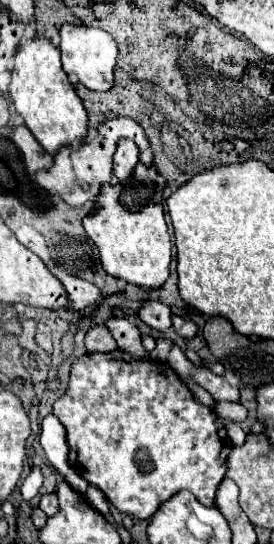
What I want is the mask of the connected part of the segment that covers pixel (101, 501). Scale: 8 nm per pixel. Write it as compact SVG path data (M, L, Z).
M90 485L90 487L88 487L88 491L86 491L86 499L88 499L88 503L90 503L96 511L100 511L102 515L108 515L108 513L110 513L110 509L108 509L108 501L106 501L104 493L102 493L96 485Z

